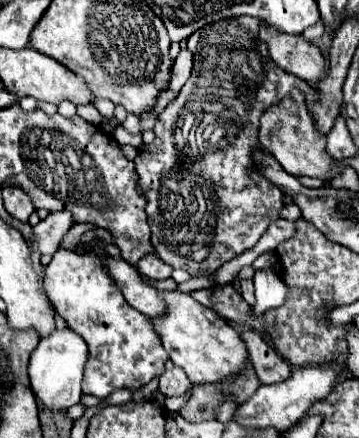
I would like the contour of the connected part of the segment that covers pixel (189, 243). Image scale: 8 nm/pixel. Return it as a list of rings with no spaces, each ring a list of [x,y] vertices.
[[[235,16],[205,26],[187,38],[187,48],[193,52],[195,60],[191,78],[177,98],[159,114],[153,126],[155,140],[149,144],[149,152],[143,150],[135,158],[137,188],[147,196],[145,212],[153,232],[151,242],[163,262],[173,268],[183,268],[191,276],[213,278],[213,272],[221,264],[255,246],[269,224],[279,218],[283,192],[275,190],[251,162],[251,150],[259,148],[259,116],[267,106],[281,102],[293,86],[299,86],[305,92],[307,102],[315,98],[315,92],[307,82],[279,70],[275,62],[271,62],[267,44],[257,38],[261,24],[261,20],[251,16]]]

